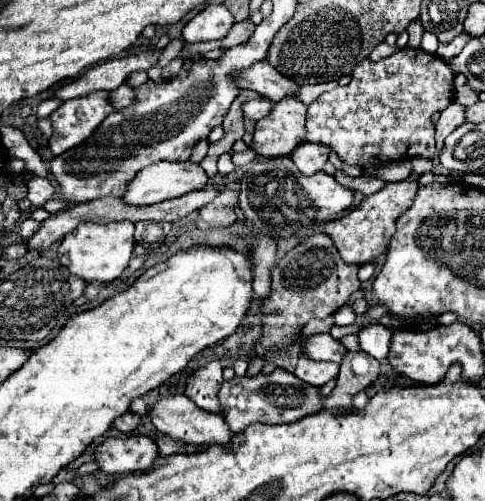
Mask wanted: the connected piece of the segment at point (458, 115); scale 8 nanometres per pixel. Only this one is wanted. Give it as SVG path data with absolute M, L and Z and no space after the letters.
M458 102L448 104L448 108L440 114L440 120L436 124L436 148L440 150L444 144L444 138L464 122L466 122L466 108Z

